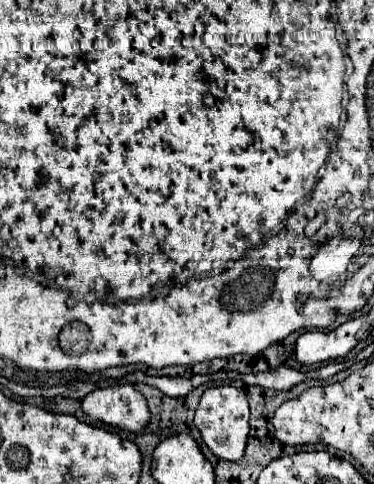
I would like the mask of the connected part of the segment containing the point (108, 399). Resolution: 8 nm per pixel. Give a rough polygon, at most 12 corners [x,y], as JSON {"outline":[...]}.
{"outline":[[129,382],[97,388],[81,400],[93,420],[143,434],[151,418]]}

